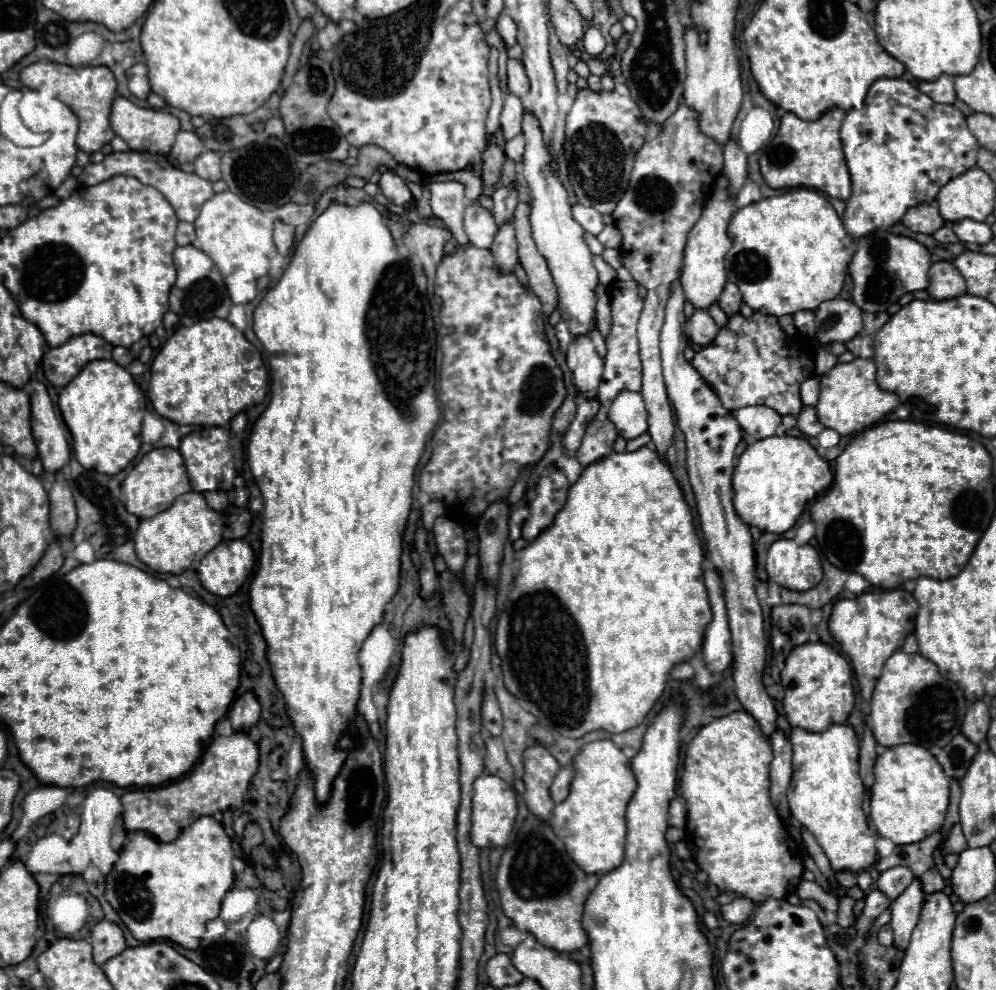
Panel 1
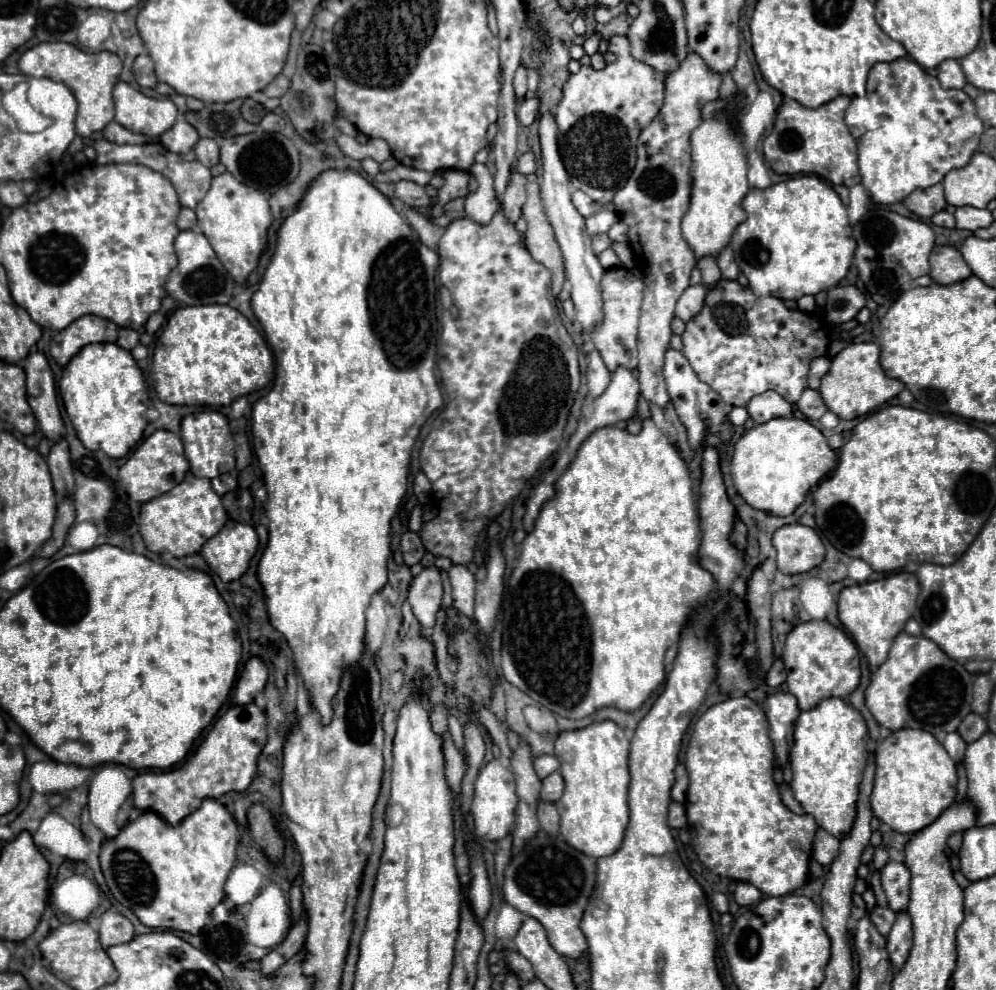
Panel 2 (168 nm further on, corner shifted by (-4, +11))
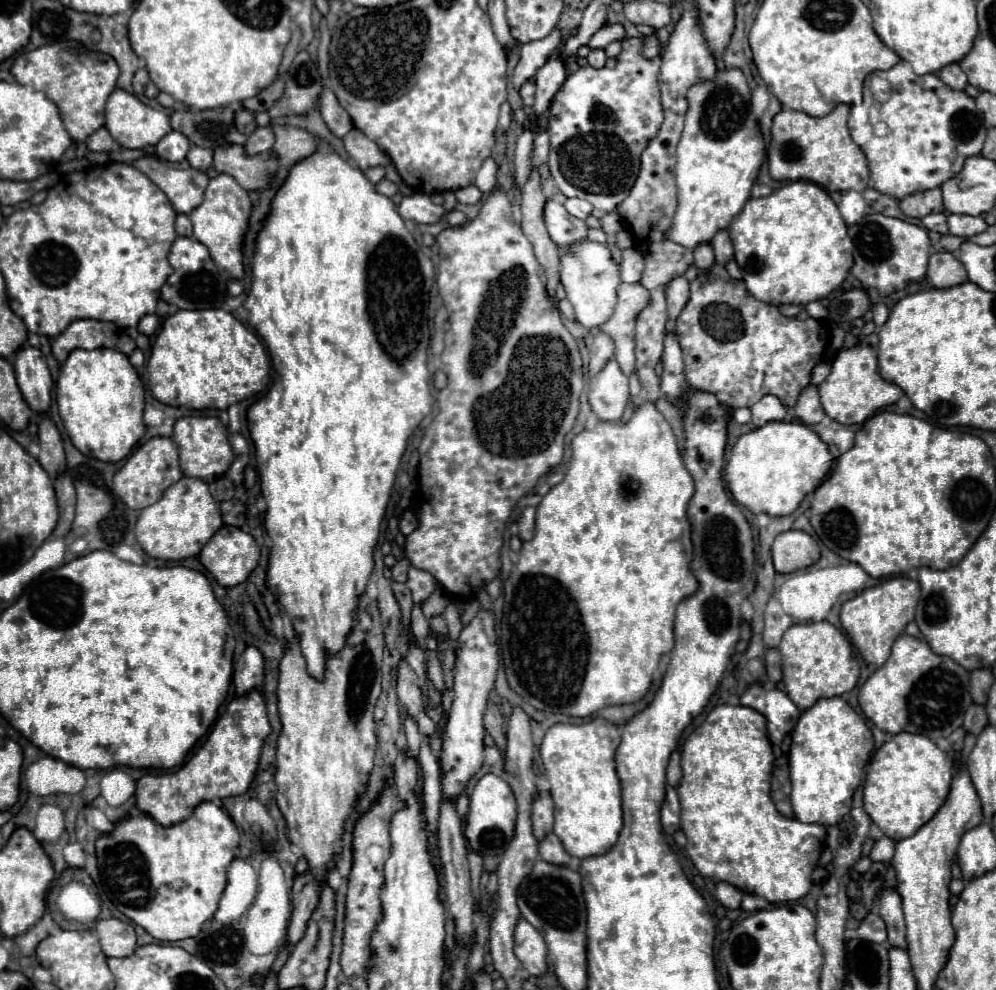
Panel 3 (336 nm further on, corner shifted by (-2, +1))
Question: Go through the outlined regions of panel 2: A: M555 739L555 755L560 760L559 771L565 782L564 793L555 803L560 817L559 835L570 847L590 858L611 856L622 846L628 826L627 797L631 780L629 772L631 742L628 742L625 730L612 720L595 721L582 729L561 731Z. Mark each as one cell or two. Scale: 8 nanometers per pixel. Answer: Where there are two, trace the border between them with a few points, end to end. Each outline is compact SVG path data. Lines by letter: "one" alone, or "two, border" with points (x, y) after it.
A: one

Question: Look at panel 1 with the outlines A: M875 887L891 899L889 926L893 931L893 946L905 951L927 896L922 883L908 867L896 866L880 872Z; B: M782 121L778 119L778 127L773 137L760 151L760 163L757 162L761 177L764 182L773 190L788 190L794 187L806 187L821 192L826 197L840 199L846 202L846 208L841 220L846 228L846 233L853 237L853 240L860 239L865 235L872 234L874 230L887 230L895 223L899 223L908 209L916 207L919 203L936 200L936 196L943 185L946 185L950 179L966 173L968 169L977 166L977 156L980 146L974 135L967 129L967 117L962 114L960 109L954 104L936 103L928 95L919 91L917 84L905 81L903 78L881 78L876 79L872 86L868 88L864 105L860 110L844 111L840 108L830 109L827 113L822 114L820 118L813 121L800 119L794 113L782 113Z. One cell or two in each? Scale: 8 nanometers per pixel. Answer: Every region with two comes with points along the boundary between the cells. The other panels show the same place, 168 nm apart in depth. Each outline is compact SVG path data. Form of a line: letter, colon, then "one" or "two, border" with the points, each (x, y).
A: two, border (915, 878), (897, 897), (891, 900)
B: two, border (847, 111), (839, 128), (839, 138), (851, 186), (851, 193), (846, 201)

